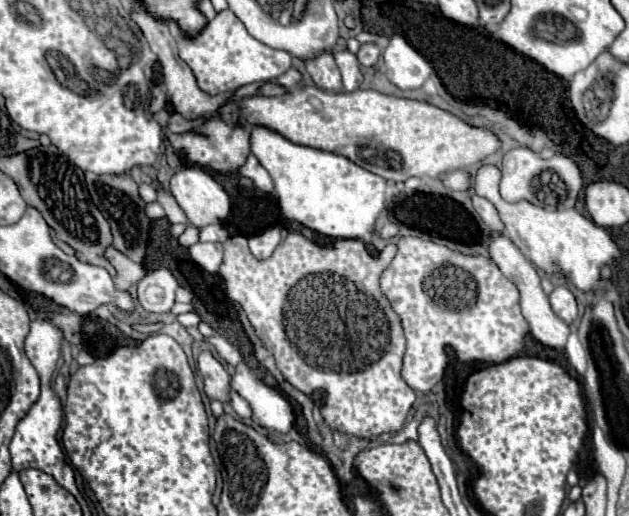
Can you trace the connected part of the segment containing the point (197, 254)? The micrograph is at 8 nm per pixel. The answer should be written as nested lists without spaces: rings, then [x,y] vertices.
[[[196,243],[190,247],[190,257],[204,271],[216,273],[222,263],[222,245],[220,243]]]

